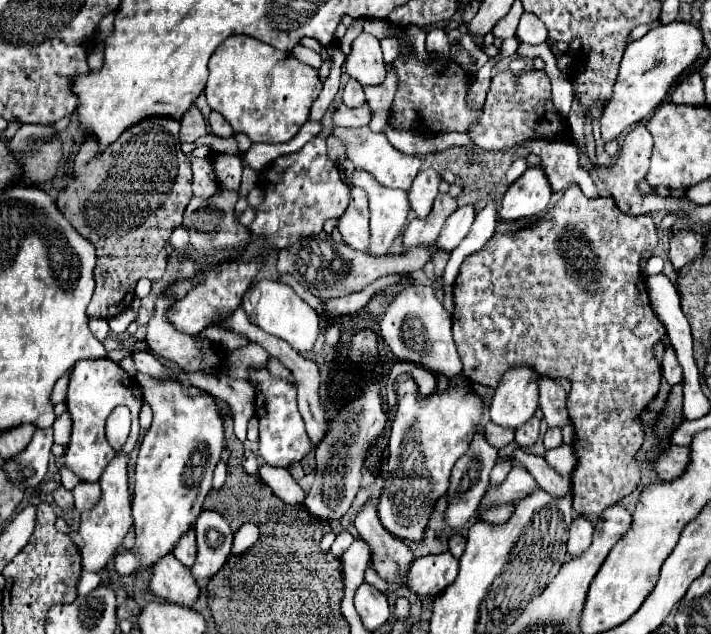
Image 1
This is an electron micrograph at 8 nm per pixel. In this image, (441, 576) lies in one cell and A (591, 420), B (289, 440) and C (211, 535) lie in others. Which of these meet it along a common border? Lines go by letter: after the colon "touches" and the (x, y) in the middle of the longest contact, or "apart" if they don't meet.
A: apart
B: apart
C: apart

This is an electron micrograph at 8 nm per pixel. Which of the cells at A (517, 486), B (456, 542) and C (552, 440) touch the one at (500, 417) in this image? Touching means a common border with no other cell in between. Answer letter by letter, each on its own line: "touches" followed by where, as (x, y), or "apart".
A: apart
B: apart
C: apart

